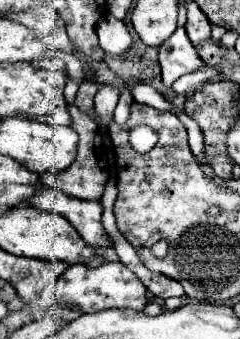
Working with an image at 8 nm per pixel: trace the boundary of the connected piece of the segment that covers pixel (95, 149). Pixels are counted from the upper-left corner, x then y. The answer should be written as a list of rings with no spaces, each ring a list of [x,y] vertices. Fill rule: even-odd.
[[[70,106],[70,116],[72,116],[72,128],[76,130],[76,134],[80,136],[80,144],[78,144],[78,158],[76,162],[72,164],[72,168],[66,168],[62,174],[42,174],[42,180],[46,186],[50,188],[56,188],[72,198],[80,198],[80,200],[96,200],[100,202],[102,200],[102,194],[104,194],[104,184],[110,176],[110,166],[108,166],[108,158],[106,158],[106,150],[104,150],[104,144],[102,144],[102,136],[98,132],[98,126],[96,122],[84,114],[82,110],[78,110],[76,106]]]

